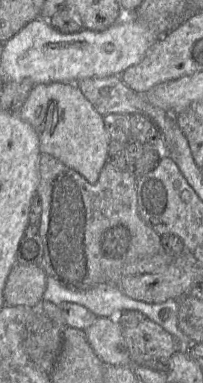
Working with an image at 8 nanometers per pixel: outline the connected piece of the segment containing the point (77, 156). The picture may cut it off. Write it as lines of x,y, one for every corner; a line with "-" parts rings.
75,83
35,85
19,116
38,134
41,153
55,157
91,184
98,181
100,172
107,163
111,140
105,130
103,116
94,109

